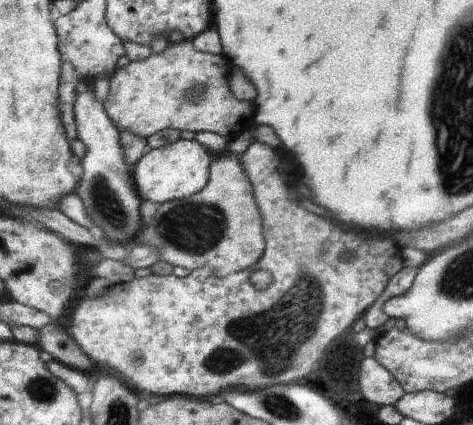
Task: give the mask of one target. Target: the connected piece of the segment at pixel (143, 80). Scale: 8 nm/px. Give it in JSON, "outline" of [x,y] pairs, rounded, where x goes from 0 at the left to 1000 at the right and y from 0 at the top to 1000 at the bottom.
{"outline":[[[387,94],[383,101],[362,101],[355,99],[353,113],[336,127],[321,127],[313,132],[307,141],[294,146],[275,146],[273,153],[266,153],[260,160],[249,160],[237,176],[233,186],[233,219],[226,228],[224,242],[218,247],[222,264],[228,268],[228,275],[237,280],[241,294],[252,304],[252,308],[271,306],[283,318],[294,318],[296,322],[313,325],[317,318],[330,313],[332,308],[342,308],[342,304],[376,304],[376,308],[408,308],[410,313],[419,311],[448,311],[480,327],[497,325],[514,311],[524,311],[539,294],[539,252],[537,240],[522,240],[499,233],[499,226],[490,219],[486,205],[486,184],[490,172],[495,172],[495,160],[501,160],[486,134],[474,125],[474,113],[469,125],[461,129],[448,129],[440,122],[421,122],[416,115],[410,115],[406,94]]]}

